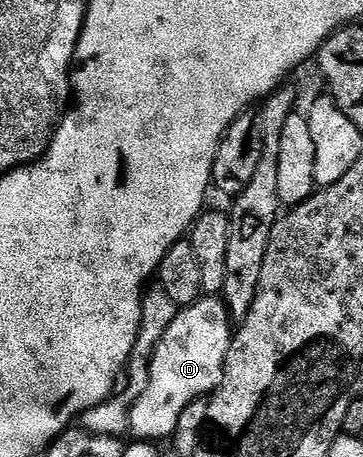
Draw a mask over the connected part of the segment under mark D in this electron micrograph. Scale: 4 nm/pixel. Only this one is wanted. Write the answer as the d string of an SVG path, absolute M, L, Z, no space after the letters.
M219 297L198 299L192 307L184 307L176 314L173 325L165 329L165 337L154 344L155 356L149 359L149 374L146 376L147 388L139 395L136 403L129 407L131 415L131 431L136 440L160 441L170 440L177 429L177 421L181 421L181 413L195 399L210 396L223 381L225 357L229 353L229 345L233 338L233 323L227 304Z

